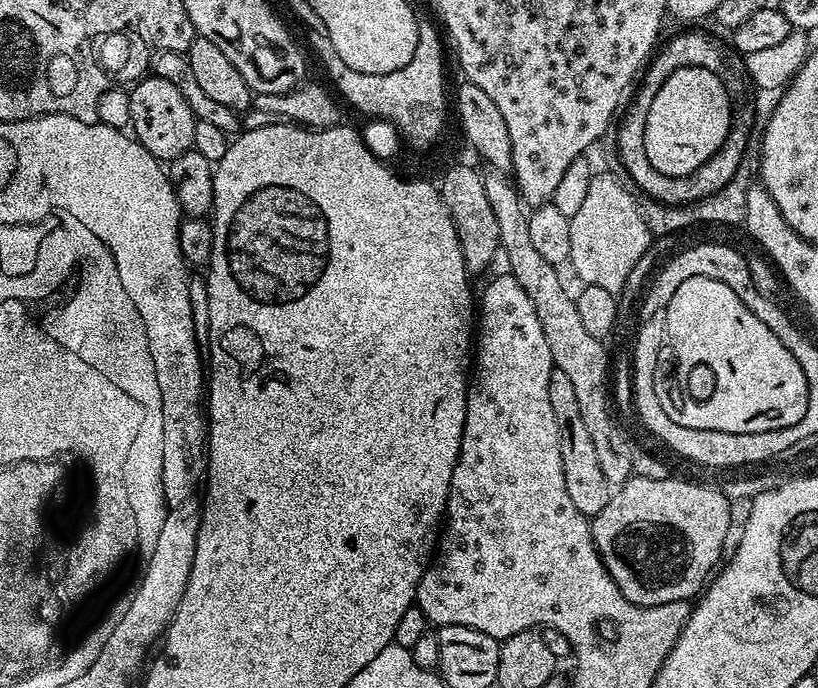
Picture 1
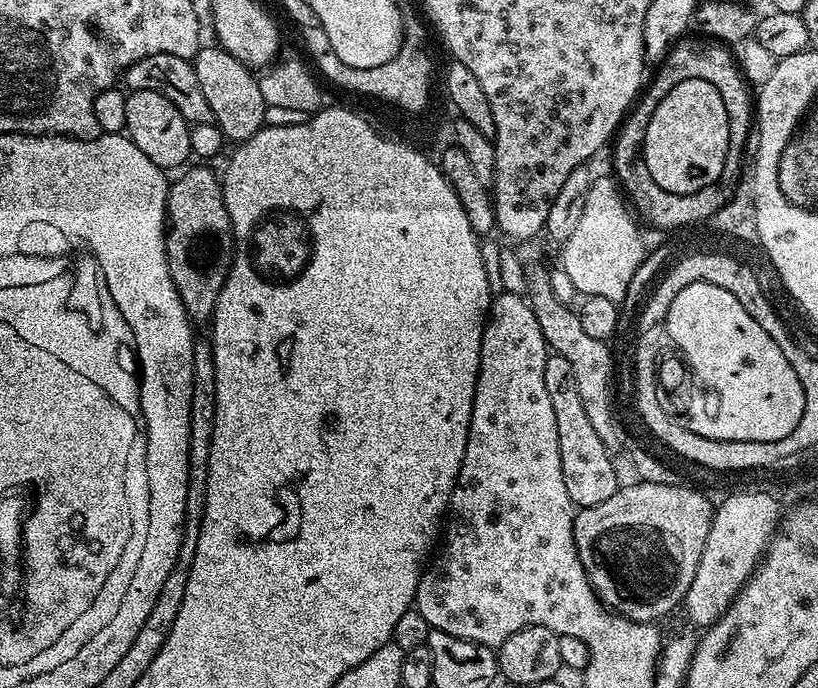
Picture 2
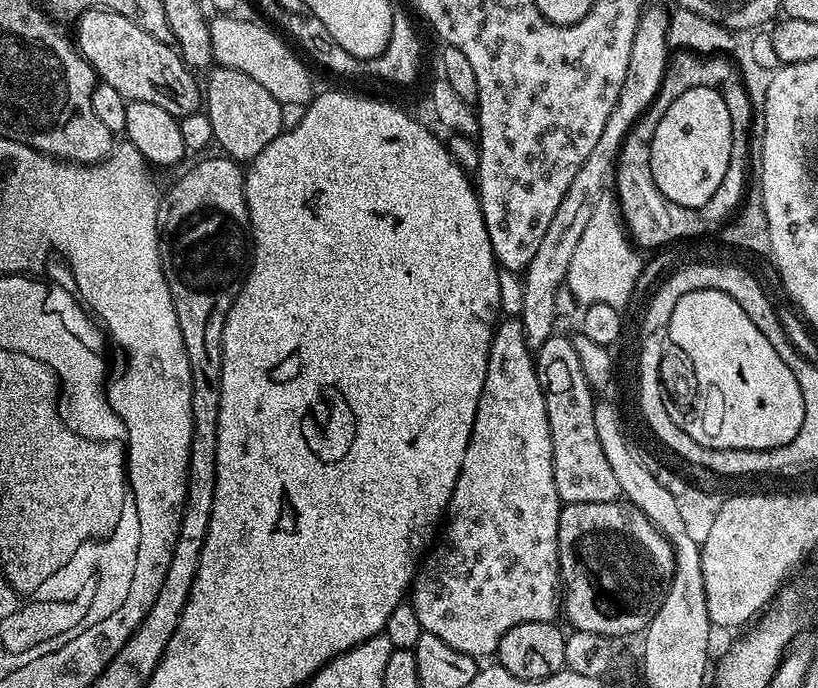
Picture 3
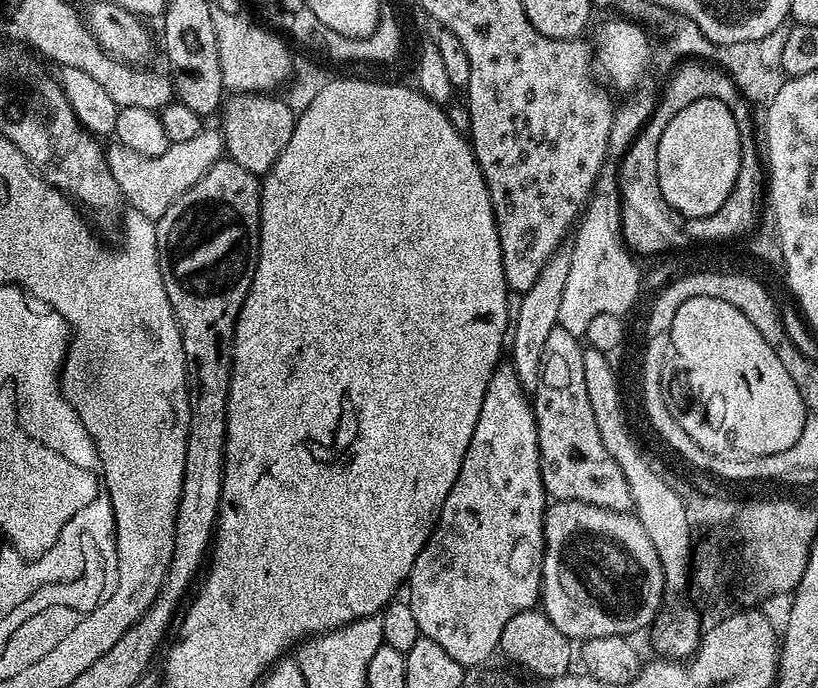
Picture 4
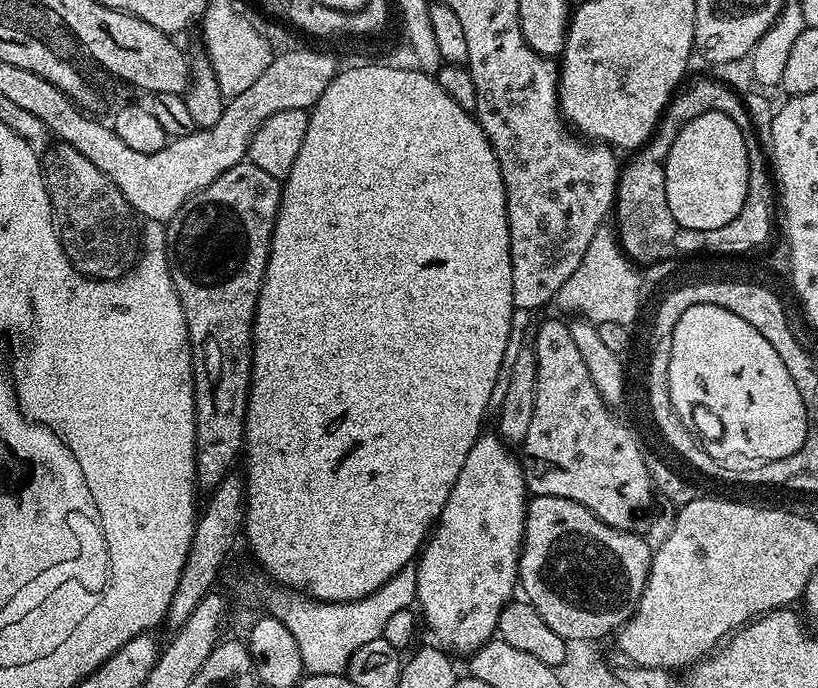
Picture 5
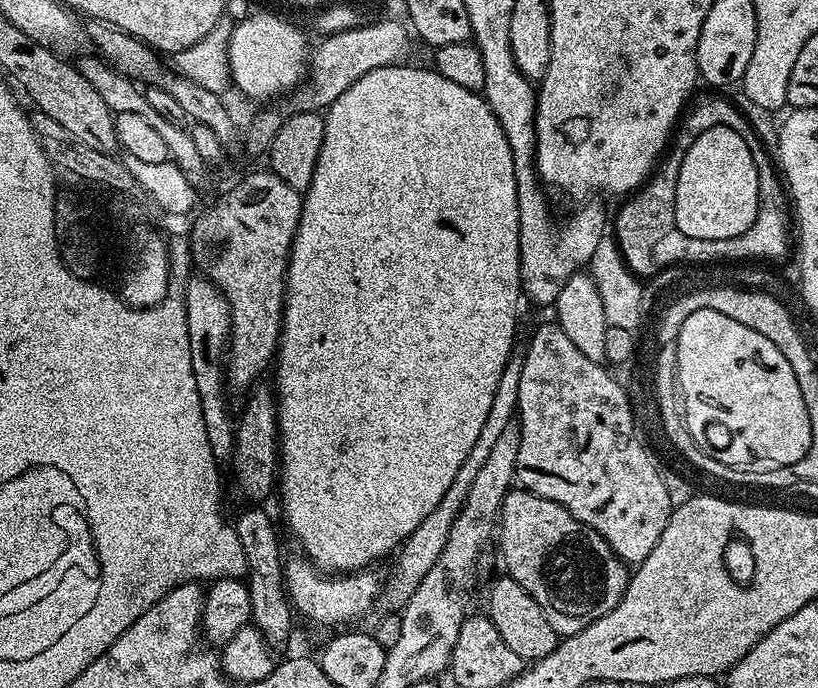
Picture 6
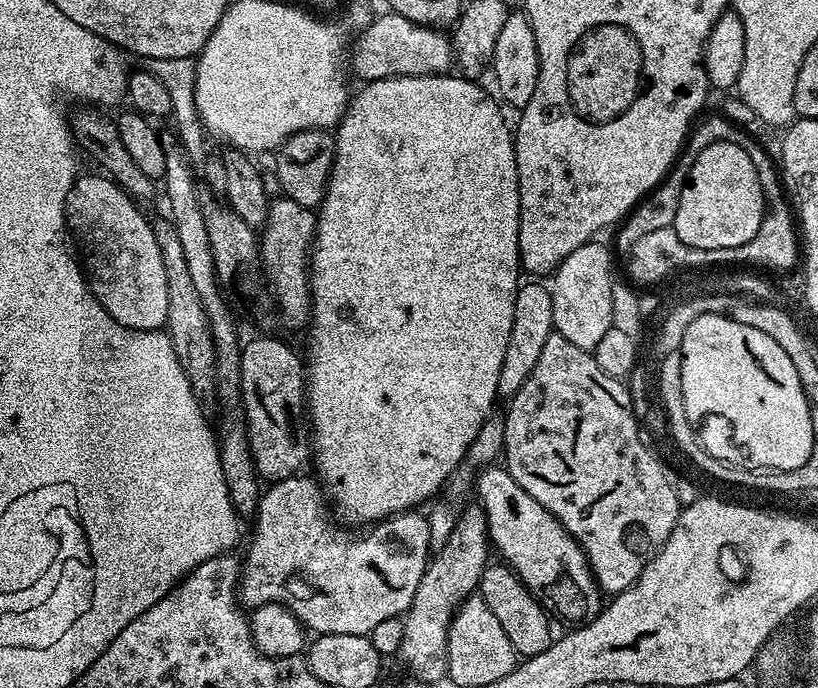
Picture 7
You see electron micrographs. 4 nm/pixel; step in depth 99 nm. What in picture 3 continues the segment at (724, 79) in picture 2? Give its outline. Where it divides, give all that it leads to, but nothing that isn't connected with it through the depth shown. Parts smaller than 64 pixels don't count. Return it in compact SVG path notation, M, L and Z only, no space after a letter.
M676 50L671 53L668 65L664 70L672 70L674 66L674 78L688 78L688 84L684 89L694 90L694 86L706 86L717 88L726 102L726 110L730 110L730 122L732 123L732 145L730 146L730 166L726 166L726 174L722 178L722 184L726 184L728 176L736 176L738 184L749 183L748 174L748 123L752 120L754 109L744 84L741 80L737 66L727 55L704 55L700 52Z

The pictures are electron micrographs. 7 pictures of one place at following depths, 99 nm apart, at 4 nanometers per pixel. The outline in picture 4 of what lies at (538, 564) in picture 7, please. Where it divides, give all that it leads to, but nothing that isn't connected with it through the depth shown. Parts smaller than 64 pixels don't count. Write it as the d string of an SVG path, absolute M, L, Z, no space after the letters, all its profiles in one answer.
M557 500L549 503L548 509L544 511L544 557L542 558L542 582L540 583L540 604L542 611L566 634L573 642L583 642L590 638L602 638L603 636L626 636L631 637L632 632L639 628L647 629L655 621L662 605L665 603L666 593L664 591L664 571L662 562L658 562L658 550L650 542L646 529L642 522L631 511L619 512L602 506L594 506L577 500Z

